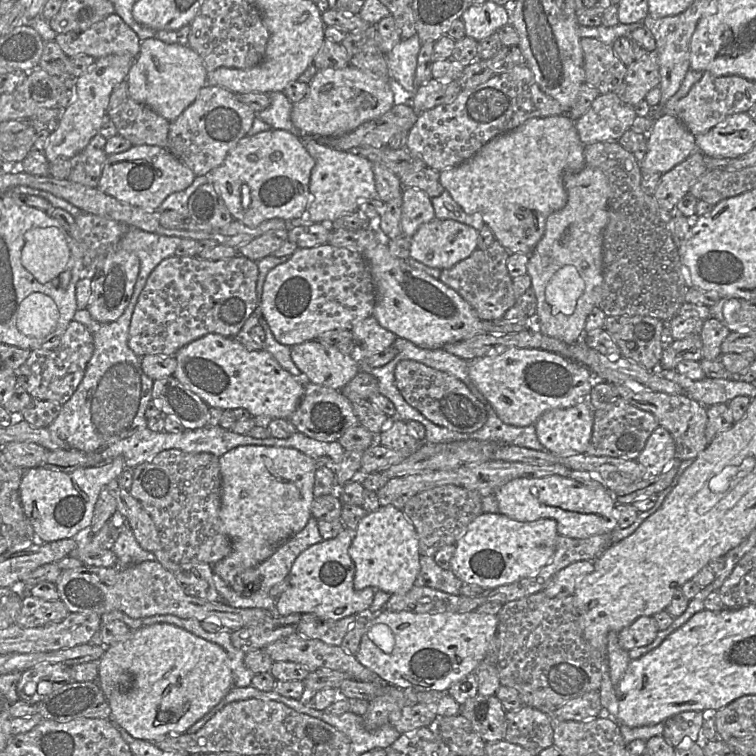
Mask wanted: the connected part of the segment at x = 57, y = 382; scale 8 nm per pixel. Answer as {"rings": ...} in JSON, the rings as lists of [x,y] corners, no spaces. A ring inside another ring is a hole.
{"rings":[[[74,319],[58,336],[31,350],[26,362],[18,370],[18,385],[33,398],[66,403],[83,379],[87,364],[94,351],[92,334]]]}

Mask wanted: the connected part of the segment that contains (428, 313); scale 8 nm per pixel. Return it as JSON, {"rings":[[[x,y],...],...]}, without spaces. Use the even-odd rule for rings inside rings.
{"rings":[[[385,244],[361,253],[366,259],[376,289],[373,316],[397,337],[426,349],[440,349],[452,343],[486,333],[471,305],[454,289],[426,272],[413,268],[392,255]]]}

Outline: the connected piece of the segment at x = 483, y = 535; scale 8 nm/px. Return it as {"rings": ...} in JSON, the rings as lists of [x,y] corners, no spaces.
{"rings":[[[483,512],[456,542],[451,571],[465,584],[493,590],[536,574],[552,559],[558,536],[554,519],[521,522],[500,513]]]}

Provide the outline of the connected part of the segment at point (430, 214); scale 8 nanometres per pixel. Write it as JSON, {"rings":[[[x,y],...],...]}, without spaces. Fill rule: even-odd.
{"rings":[[[404,187],[401,193],[401,229],[403,236],[411,238],[425,223],[435,218],[431,198],[422,190]]]}

